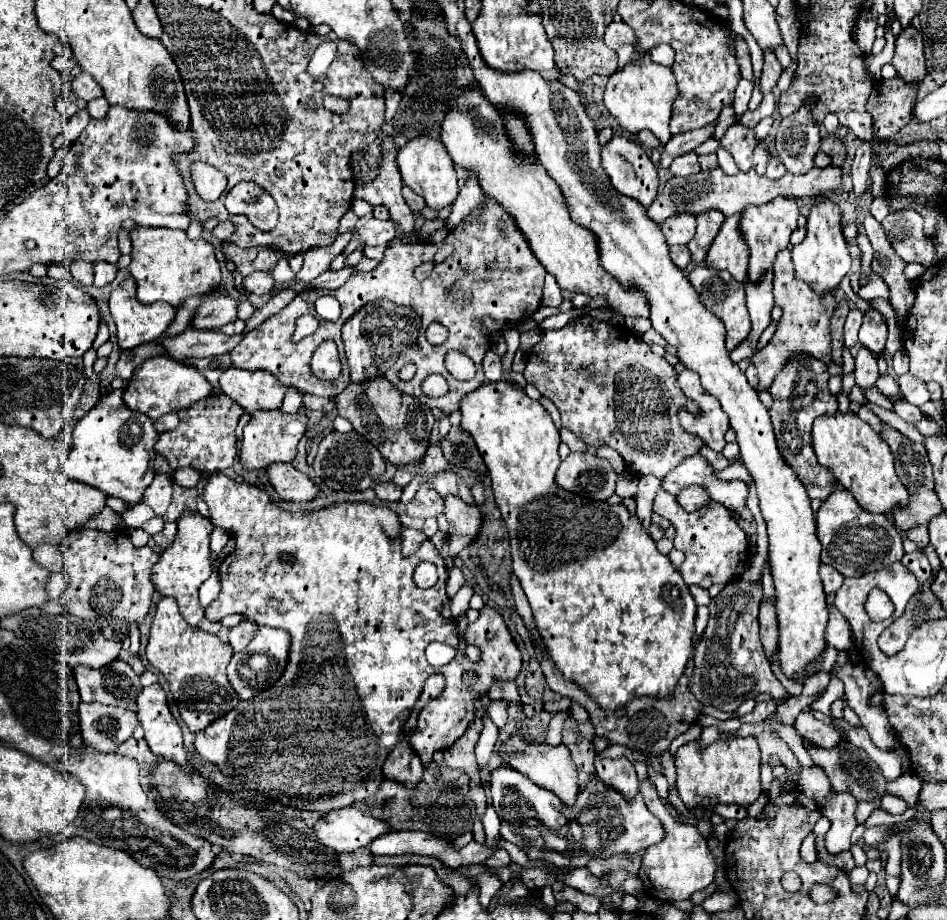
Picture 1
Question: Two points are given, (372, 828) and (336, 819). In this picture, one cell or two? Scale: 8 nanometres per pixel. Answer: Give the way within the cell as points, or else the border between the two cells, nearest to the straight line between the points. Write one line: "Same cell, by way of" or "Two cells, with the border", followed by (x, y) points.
Same cell, by way of (371, 827)

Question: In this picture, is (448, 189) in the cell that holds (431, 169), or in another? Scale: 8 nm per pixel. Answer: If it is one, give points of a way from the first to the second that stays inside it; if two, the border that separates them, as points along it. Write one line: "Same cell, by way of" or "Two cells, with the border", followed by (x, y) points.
Same cell, by way of (444, 178)

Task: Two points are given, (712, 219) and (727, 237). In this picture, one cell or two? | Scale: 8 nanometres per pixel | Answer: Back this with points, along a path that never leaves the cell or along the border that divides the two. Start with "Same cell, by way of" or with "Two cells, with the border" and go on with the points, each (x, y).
Two cells, with the border (704, 264), (710, 246), (716, 239), (725, 218)

